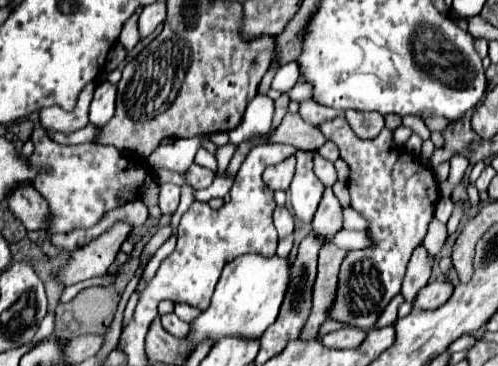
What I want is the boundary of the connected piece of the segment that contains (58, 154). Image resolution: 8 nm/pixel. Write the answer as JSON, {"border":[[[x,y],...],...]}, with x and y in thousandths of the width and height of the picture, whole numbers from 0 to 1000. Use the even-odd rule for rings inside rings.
{"border":[[[72,347],[64,363],[68,418],[56,434],[68,456],[96,451],[104,456],[100,478],[80,478],[68,495],[72,522],[96,549],[104,571],[104,631],[100,637],[133,637],[145,626],[173,626],[193,615],[205,587],[229,566],[237,566],[237,522],[249,505],[269,505],[281,516],[281,538],[293,560],[313,560],[317,505],[309,500],[301,467],[281,440],[261,440],[237,407],[221,396],[116,396],[108,391],[84,347]]]}

